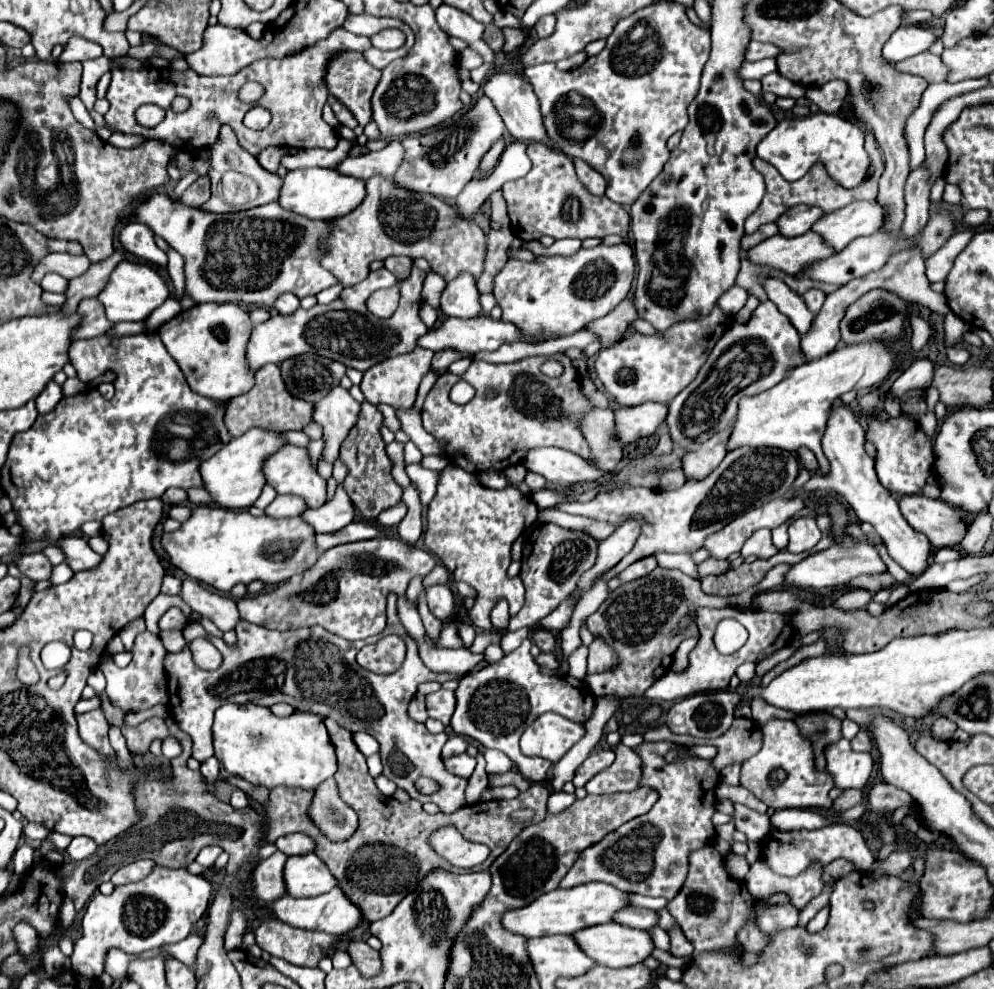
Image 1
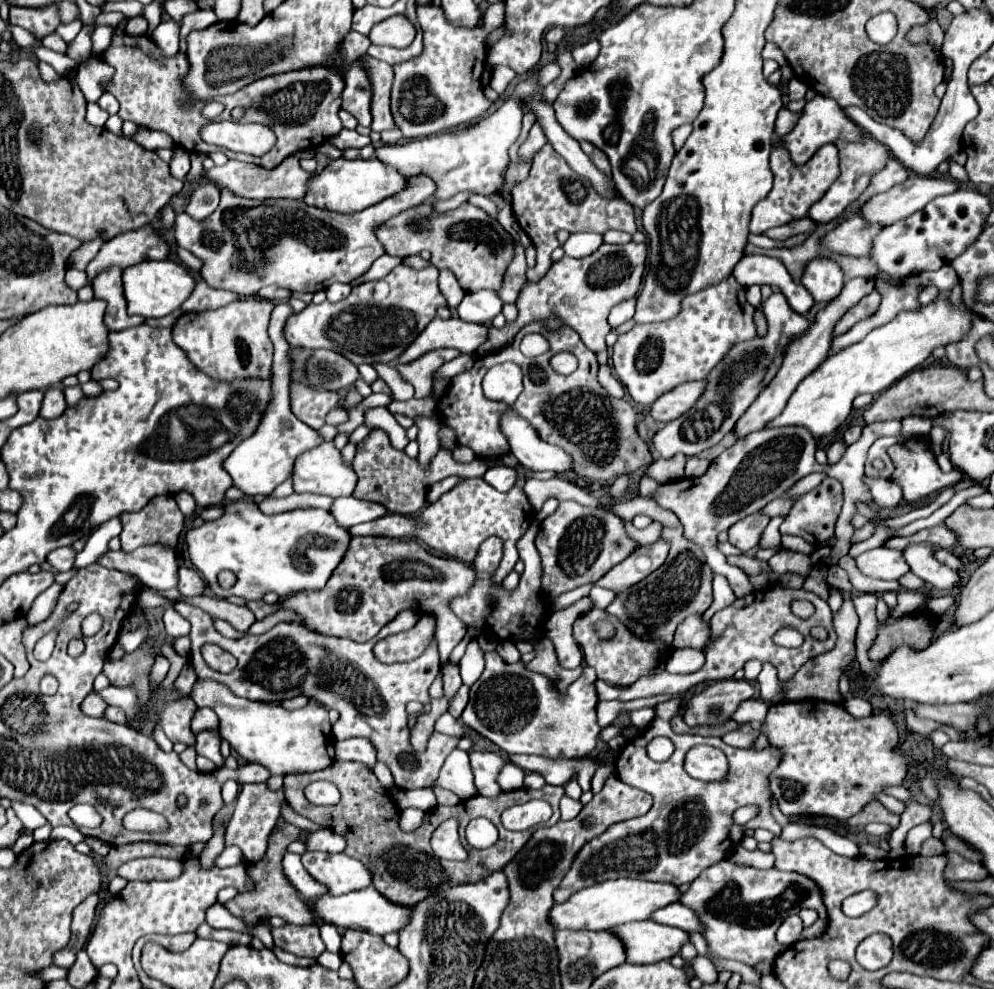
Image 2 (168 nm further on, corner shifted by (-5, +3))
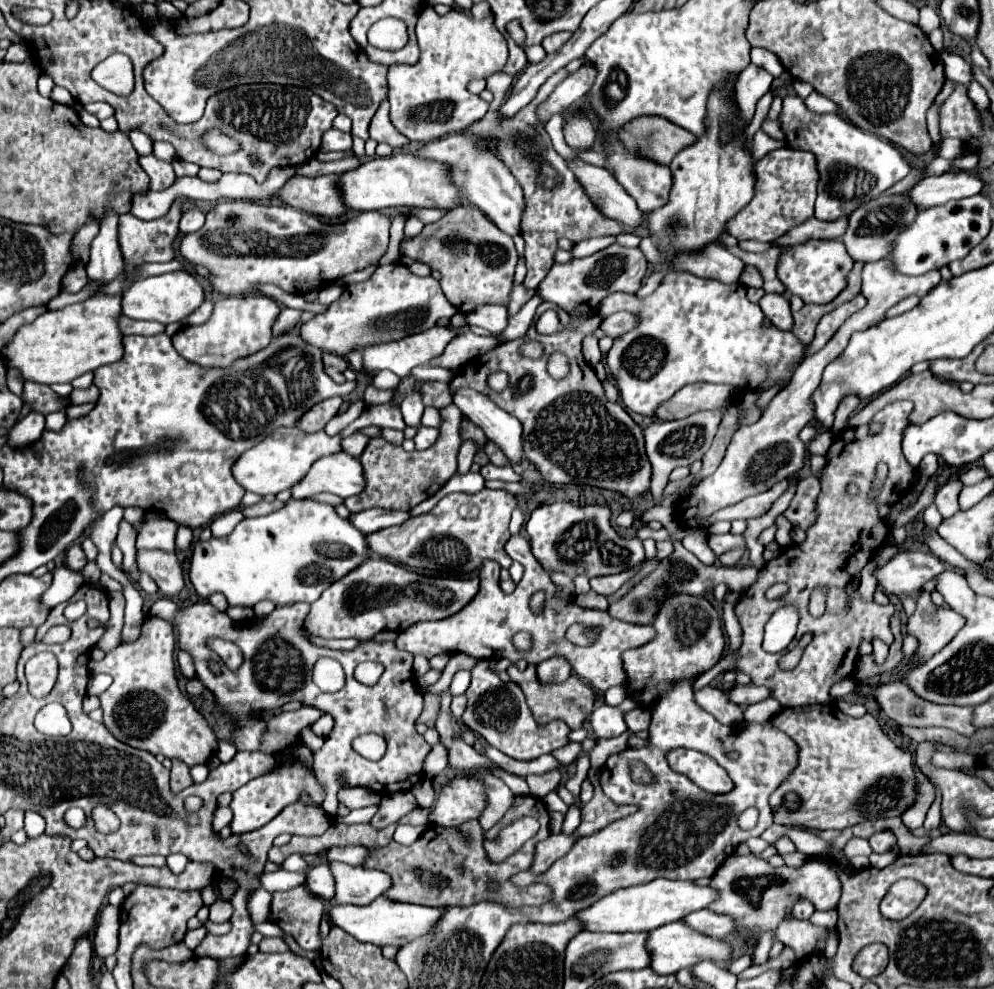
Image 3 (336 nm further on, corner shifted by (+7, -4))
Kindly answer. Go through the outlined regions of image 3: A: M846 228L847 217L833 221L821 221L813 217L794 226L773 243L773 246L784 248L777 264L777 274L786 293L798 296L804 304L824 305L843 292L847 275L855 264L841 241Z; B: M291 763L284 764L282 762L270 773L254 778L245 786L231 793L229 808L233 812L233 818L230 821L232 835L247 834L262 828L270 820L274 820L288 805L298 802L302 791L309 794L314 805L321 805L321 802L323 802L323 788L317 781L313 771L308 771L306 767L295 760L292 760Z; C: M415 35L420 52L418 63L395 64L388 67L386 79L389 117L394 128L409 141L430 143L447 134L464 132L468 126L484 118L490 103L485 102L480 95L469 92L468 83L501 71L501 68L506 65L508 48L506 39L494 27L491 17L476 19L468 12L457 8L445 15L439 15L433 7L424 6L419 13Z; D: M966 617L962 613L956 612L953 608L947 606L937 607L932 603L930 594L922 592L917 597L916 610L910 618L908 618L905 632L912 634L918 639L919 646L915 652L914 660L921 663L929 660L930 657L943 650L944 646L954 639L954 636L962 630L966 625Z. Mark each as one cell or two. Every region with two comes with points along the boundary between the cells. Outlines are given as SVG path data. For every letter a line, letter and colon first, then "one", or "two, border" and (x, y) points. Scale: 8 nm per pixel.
A: two, border (840, 239), (808, 239), (795, 245), (787, 245), (784, 248)
B: one
C: one
D: one

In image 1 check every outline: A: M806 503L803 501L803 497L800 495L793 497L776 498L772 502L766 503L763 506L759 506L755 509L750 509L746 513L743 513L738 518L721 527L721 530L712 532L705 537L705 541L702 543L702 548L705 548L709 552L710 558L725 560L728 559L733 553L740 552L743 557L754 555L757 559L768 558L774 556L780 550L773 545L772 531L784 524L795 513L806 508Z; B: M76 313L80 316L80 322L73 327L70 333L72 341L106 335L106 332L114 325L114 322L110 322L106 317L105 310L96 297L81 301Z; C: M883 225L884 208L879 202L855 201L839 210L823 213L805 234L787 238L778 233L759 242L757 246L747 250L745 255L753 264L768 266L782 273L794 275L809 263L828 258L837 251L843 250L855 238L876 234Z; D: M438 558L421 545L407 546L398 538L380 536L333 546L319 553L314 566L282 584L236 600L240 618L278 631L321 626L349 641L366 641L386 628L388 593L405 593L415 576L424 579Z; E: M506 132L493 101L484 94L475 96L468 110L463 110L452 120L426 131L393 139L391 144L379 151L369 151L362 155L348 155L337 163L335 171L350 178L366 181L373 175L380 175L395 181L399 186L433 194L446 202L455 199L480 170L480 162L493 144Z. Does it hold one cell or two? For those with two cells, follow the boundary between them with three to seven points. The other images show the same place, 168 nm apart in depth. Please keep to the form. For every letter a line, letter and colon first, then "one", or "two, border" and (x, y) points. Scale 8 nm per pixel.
A: two, border (771, 531), (767, 528), (757, 529), (744, 542), (740, 551)
B: one
C: two, border (810, 231), (814, 231), (835, 252)
D: one
E: two, border (400, 139), (403, 153), (392, 178)

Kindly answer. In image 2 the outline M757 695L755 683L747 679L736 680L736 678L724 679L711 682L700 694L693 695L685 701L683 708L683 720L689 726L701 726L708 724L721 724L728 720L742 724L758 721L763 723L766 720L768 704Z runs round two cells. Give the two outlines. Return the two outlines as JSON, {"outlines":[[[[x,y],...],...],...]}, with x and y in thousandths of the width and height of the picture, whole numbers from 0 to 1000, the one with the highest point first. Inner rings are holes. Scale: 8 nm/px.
{"outlines":[[[[752,687],[715,690],[704,702],[689,709],[687,728],[693,734],[725,732],[734,728],[744,710],[761,705],[760,691]]],[[[763,704],[749,707],[748,710],[744,710],[740,719],[734,723],[734,728],[738,728],[738,730],[743,731],[743,733],[752,729],[768,731],[771,728],[773,717],[773,712]]]]}

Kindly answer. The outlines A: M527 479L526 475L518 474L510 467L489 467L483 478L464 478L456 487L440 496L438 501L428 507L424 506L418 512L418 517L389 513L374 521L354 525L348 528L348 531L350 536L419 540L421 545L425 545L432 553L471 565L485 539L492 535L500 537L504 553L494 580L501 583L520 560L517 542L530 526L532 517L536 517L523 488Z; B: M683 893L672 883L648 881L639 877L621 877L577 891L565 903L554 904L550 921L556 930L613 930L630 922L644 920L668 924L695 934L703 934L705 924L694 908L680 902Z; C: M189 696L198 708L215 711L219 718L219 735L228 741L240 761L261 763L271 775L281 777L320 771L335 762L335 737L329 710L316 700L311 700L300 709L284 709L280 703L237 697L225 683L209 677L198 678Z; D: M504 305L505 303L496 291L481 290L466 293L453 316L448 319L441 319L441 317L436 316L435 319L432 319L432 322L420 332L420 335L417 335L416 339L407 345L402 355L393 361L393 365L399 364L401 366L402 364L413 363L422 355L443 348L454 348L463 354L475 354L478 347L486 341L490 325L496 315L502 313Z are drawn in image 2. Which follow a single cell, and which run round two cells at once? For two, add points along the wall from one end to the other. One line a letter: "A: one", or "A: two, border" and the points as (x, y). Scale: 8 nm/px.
A: two, border (518, 474), (515, 484), (506, 491), (498, 490), (482, 478)
B: two, border (679, 902), (672, 902), (662, 907), (652, 915), (652, 918)
C: one
D: two, border (454, 314), (463, 320), (479, 322), (489, 326)

